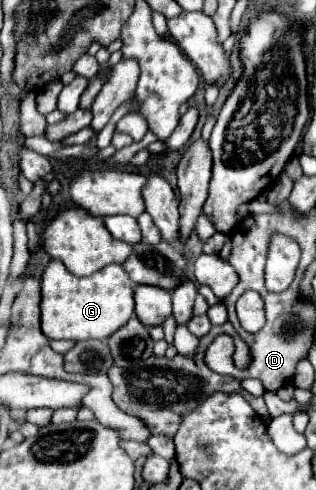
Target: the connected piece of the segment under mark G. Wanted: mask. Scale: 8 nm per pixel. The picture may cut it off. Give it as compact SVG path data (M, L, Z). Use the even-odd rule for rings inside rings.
M51 260L45 266L41 276L41 330L49 340L105 340L131 316L133 288L127 272L119 264L105 266L87 278L73 276L59 260Z

